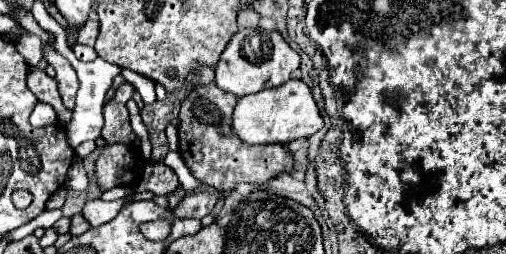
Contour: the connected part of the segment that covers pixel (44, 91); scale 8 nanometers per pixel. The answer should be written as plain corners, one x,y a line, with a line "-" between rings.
31,68
29,76
27,76
27,86
37,97
39,102
51,104
59,116
59,122
65,126
71,120
71,112
63,106
61,96
59,96
59,88
57,88
57,80
47,76
43,70

